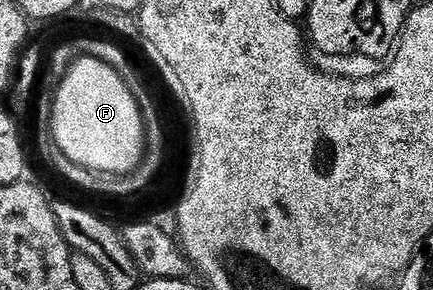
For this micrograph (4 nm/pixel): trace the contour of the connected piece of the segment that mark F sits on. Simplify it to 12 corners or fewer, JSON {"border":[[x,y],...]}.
{"border":[[106,62],[67,65],[51,139],[70,162],[124,176],[146,117]]}

